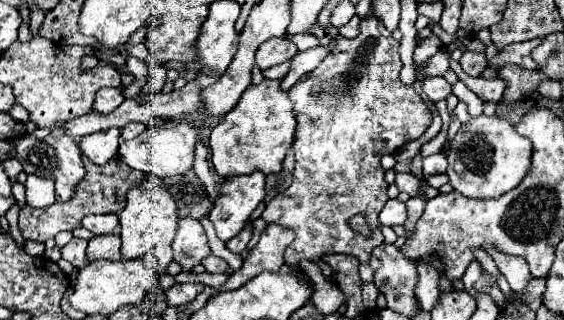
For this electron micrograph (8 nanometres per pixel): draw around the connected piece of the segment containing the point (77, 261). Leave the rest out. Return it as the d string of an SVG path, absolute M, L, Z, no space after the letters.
M72 239L60 251L62 251L62 257L66 261L70 261L74 267L84 267L86 265L86 247L88 247L86 239Z

